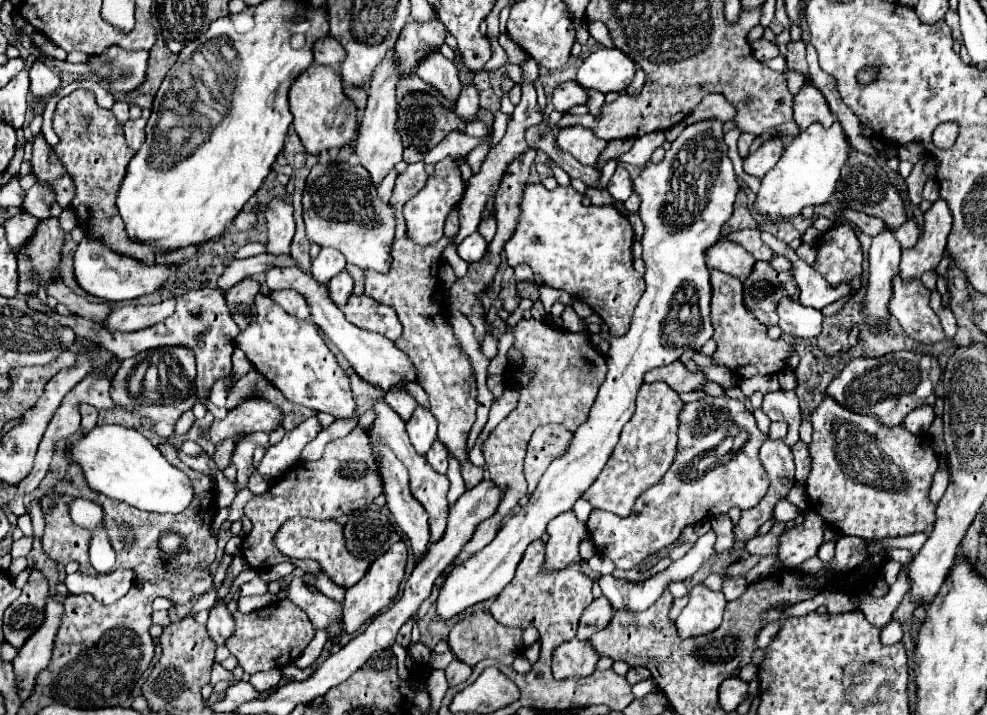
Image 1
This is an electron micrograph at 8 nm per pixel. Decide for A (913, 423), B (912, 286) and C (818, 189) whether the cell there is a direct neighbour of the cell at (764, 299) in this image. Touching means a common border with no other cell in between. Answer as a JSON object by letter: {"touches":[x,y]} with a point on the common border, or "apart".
{"A":"apart","B":"apart","C":"apart"}

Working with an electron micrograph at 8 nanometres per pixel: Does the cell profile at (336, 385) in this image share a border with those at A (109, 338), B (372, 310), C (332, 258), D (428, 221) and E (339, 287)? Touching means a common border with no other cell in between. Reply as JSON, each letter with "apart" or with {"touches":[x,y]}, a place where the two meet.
{"A":{"touches":[235,338]},"B":"apart","C":"apart","D":"apart","E":"apart"}

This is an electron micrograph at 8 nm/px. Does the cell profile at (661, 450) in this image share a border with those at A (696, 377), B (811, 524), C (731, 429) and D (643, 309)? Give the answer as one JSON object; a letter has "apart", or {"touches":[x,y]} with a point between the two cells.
{"A":{"touches":[662,382]},"B":"apart","C":{"touches":[656,482]},"D":{"touches":[617,442]}}

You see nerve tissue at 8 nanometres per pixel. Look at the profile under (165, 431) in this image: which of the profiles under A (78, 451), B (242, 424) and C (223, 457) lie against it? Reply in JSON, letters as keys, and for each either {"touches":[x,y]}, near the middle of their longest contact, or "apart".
{"A":{"touches":[120,425]},"B":"apart","C":"apart"}

